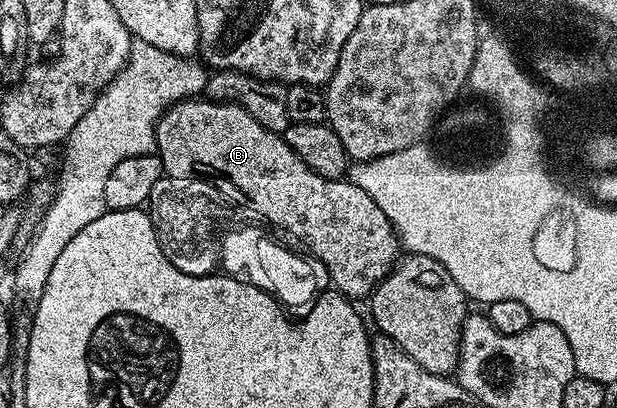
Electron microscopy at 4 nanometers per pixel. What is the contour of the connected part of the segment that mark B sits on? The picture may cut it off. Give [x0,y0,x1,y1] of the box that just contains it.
[155,99,401,299]

